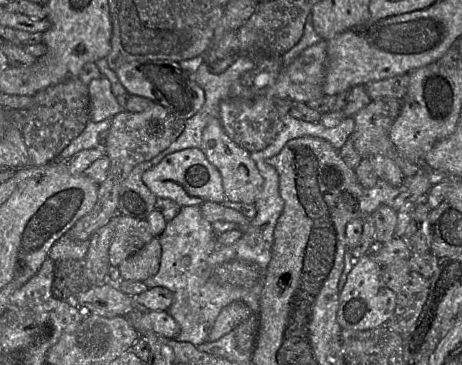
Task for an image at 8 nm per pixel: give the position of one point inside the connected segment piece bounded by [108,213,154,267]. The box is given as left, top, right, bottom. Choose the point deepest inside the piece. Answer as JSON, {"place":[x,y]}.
{"place":[130,234]}

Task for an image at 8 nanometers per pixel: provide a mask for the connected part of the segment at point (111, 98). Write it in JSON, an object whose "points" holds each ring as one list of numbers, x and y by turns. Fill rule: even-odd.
{"points":[[101,75,93,79,88,85,89,94,89,120,101,122,112,119,123,111,117,98,113,95,109,80]]}

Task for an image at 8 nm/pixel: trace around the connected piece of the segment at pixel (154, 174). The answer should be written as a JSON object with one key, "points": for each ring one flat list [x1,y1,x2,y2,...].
{"points":[[187,148,165,156,160,163,143,173,142,180,157,198,168,198,181,207,204,202,222,203,226,199,222,176,201,148]]}

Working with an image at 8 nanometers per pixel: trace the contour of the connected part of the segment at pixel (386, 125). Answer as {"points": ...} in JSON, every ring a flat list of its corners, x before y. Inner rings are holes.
{"points":[[384,97,371,100,367,106,359,110,353,116,355,127,350,138,356,151,362,158,368,158,369,156,376,154,386,156,392,159,399,166,405,178,411,178,426,166,424,165,424,162,414,163,404,158,390,139,390,128,400,114,401,107,402,100,395,98]]}

